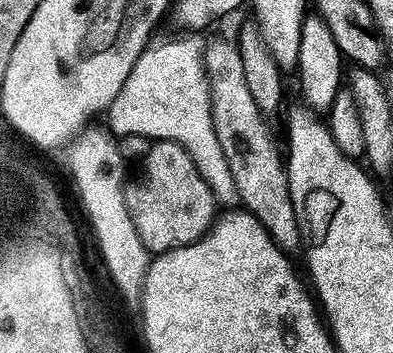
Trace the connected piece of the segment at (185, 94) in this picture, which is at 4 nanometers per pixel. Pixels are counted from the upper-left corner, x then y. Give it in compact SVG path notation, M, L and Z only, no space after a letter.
M186 33L183 35L178 35L176 39L170 41L162 41L160 43L153 42L149 44L144 52L141 53L140 59L136 61L133 65L132 71L129 72L128 79L124 81L124 85L117 92L116 99L113 100L112 104L106 110L106 116L108 116L107 126L110 131L114 133L115 136L123 137L126 134L140 134L148 136L152 141L161 140L161 141L172 141L176 142L178 145L182 145L188 151L190 157L193 159L193 162L197 165L197 170L200 171L201 177L209 185L209 189L213 193L215 202L222 206L223 208L231 208L239 204L238 192L236 191L235 180L232 179L232 173L228 168L228 161L224 159L224 151L220 149L220 141L216 137L215 125L212 123L211 111L210 111L210 83L207 79L206 65L205 65L205 40L201 40L199 34L196 33Z

